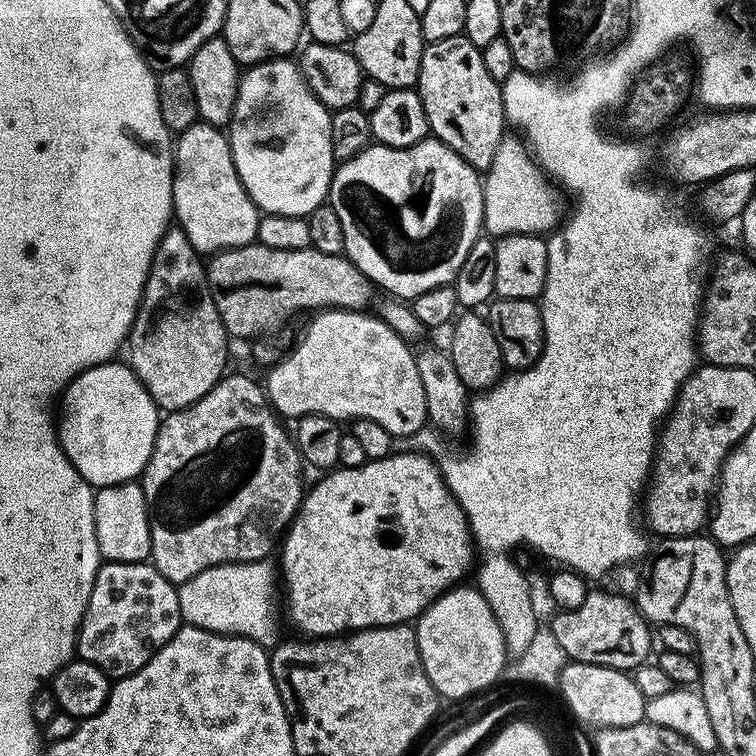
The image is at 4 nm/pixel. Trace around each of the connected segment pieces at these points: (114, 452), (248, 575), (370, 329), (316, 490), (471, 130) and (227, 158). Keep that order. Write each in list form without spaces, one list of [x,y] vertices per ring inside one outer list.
[[[116,363],[99,364],[75,376],[58,404],[58,439],[62,450],[74,470],[96,490],[135,481],[143,473],[162,419],[143,382],[127,363]]]
[[[254,560],[250,564],[219,564],[202,570],[193,580],[179,585],[181,621],[207,632],[241,636],[267,645],[276,632],[277,577],[270,565],[263,560]]]
[[[329,308],[327,310],[321,310],[311,317],[312,320],[308,324],[308,329],[304,332],[304,337],[296,344],[296,349],[293,352],[289,351],[285,355],[280,364],[274,364],[267,369],[266,375],[268,375],[268,384],[266,383],[266,395],[268,397],[269,404],[281,417],[292,416],[291,418],[299,418],[302,416],[326,416],[329,415],[330,409],[328,404],[332,408],[337,408],[344,416],[349,416],[349,421],[355,422],[359,419],[369,420],[374,422],[378,426],[382,426],[386,430],[390,430],[390,434],[393,438],[407,438],[412,436],[418,429],[425,427],[428,420],[428,410],[426,408],[426,396],[423,394],[422,380],[419,378],[418,366],[415,365],[416,357],[413,349],[402,340],[390,328],[390,326],[380,320],[379,316],[375,314],[369,314],[364,310],[353,310],[350,308]]]
[[[400,450],[393,451],[391,456],[387,456],[386,458],[382,458],[381,460],[365,459],[364,463],[359,464],[356,468],[346,468],[343,466],[337,467],[335,470],[321,475],[324,477],[322,477],[321,480],[313,486],[313,488],[311,485],[311,487],[309,487],[307,491],[305,491],[304,498],[300,501],[300,508],[297,510],[296,516],[292,520],[292,523],[288,525],[282,537],[282,543],[278,548],[278,556],[280,552],[280,568],[278,564],[278,572],[282,577],[282,580],[282,575],[284,575],[284,580],[286,583],[288,583],[288,612],[290,615],[292,615],[292,620],[294,623],[296,623],[297,630],[300,631],[297,633],[303,634],[308,638],[327,638],[329,636],[338,636],[347,633],[349,630],[359,630],[362,628],[382,628],[385,624],[403,624],[405,622],[415,621],[425,608],[430,607],[430,605],[435,602],[437,596],[443,596],[449,588],[459,585],[461,581],[463,581],[460,579],[462,579],[468,571],[468,575],[473,571],[474,560],[472,564],[472,552],[474,553],[474,541],[472,539],[472,532],[468,529],[468,519],[466,518],[466,514],[462,510],[462,506],[453,498],[452,492],[446,486],[444,476],[442,475],[442,473],[440,473],[439,463],[437,463],[437,461],[433,459],[433,457],[426,456],[411,450],[403,451],[404,452],[400,452]]]
[[[463,34],[454,38],[442,38],[442,42],[425,43],[416,88],[422,98],[422,106],[426,110],[429,133],[446,146],[450,146],[450,150],[454,150],[454,154],[462,157],[472,168],[477,170],[489,168],[500,141],[505,139],[506,119],[501,81],[490,78],[490,70],[486,70],[483,51],[476,48],[474,42],[470,42]]]
[[[191,124],[175,137],[172,210],[175,223],[200,254],[241,248],[256,240],[261,213],[238,178],[227,135],[213,124]]]

